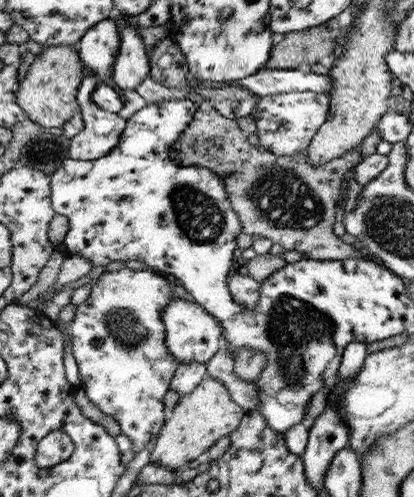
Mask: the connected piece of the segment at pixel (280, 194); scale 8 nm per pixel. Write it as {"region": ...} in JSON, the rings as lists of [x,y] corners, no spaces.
{"region":[[[171,37],[162,39],[149,54],[150,76],[181,94],[181,97],[199,104],[190,125],[171,147],[171,156],[182,165],[208,167],[221,176],[230,204],[241,218],[244,233],[270,239],[286,251],[299,251],[308,259],[372,258],[364,250],[359,252],[352,244],[334,235],[332,229],[336,207],[340,207],[340,183],[348,169],[352,169],[356,161],[362,161],[360,146],[322,165],[313,165],[308,151],[296,155],[274,155],[261,144],[248,142],[247,134],[238,128],[237,120],[223,116],[212,106],[212,102],[188,86],[188,64],[182,50]]]}

